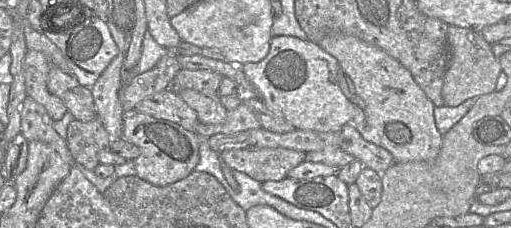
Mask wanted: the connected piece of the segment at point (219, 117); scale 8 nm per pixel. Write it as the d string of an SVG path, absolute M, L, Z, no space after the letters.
M193 89L176 91L178 95L197 113L198 121L204 124L220 124L227 117L227 109L221 103L220 97L206 95Z

